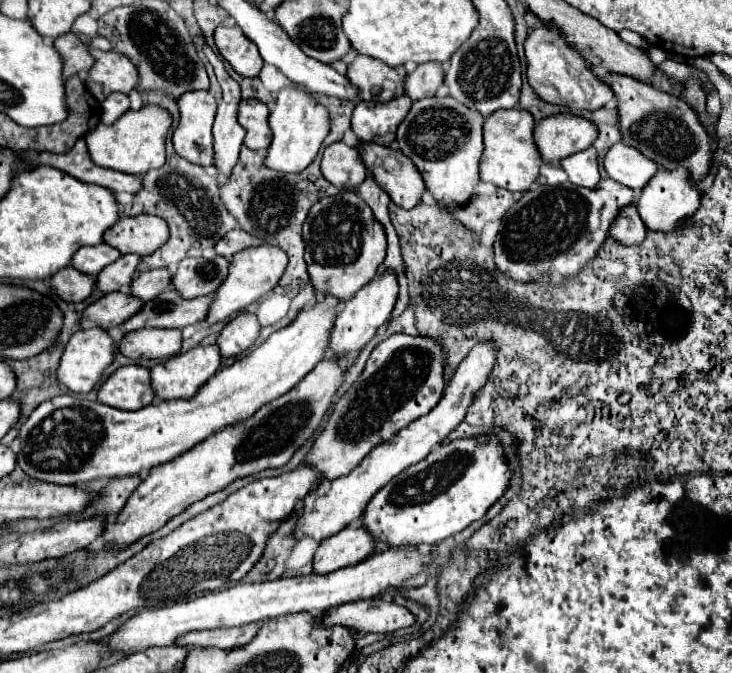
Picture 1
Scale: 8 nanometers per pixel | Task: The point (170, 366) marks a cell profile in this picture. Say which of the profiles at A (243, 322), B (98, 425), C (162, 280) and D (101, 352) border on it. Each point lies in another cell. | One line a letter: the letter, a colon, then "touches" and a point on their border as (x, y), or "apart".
A: touches (219, 351)
B: touches (193, 394)
C: apart
D: apart

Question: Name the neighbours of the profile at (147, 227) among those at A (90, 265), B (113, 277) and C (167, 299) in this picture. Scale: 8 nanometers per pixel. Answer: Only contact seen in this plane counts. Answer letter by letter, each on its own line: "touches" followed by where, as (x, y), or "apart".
A: touches (113, 246)
B: touches (133, 253)
C: apart

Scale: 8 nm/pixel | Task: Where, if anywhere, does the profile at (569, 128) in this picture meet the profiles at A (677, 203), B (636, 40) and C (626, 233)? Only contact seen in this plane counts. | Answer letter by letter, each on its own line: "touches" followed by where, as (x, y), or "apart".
A: apart
B: apart
C: apart

